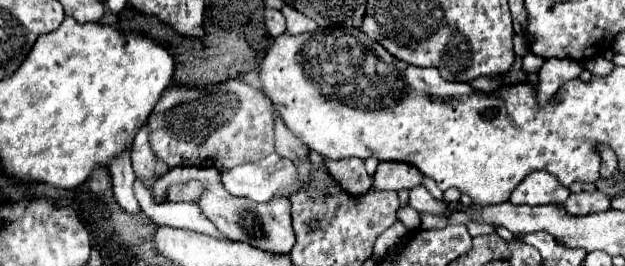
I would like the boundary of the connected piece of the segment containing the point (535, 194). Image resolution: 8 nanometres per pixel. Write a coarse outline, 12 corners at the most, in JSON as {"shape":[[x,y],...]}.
{"shape":[[532,172],[512,204],[564,204],[570,190],[550,172]]}

